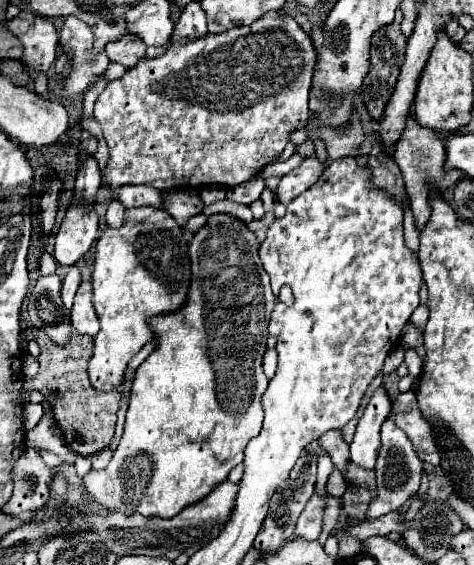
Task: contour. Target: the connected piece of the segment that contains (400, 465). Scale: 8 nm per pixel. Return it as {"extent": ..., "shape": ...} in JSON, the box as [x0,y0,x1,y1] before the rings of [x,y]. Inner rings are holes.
{"extent":[368,419,424,519],"shape":[[[386,419],[382,423],[382,447],[380,447],[380,455],[378,455],[378,463],[376,463],[378,497],[368,507],[368,519],[376,519],[384,513],[400,509],[410,499],[410,495],[418,491],[422,471],[424,471],[422,461],[414,453],[412,443],[406,437],[406,433],[402,433],[402,429],[398,429],[392,419]]]}

